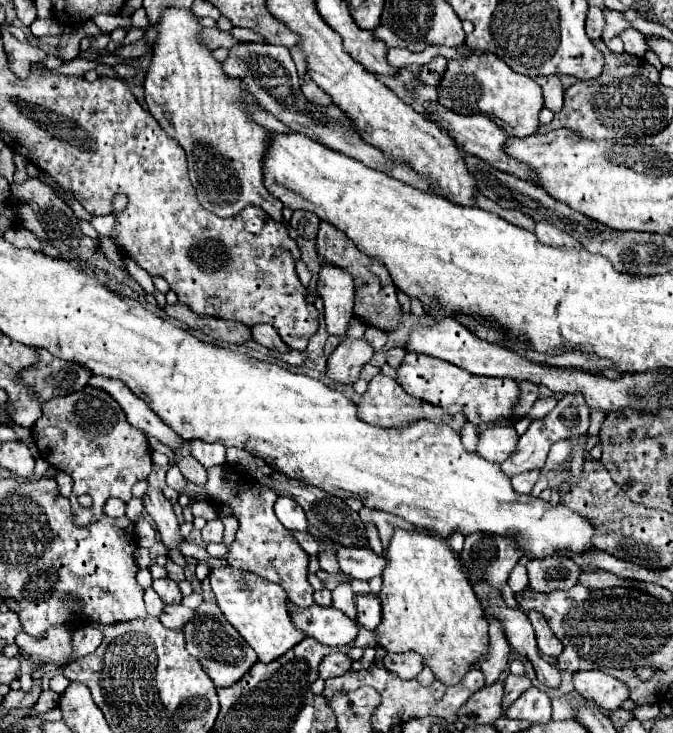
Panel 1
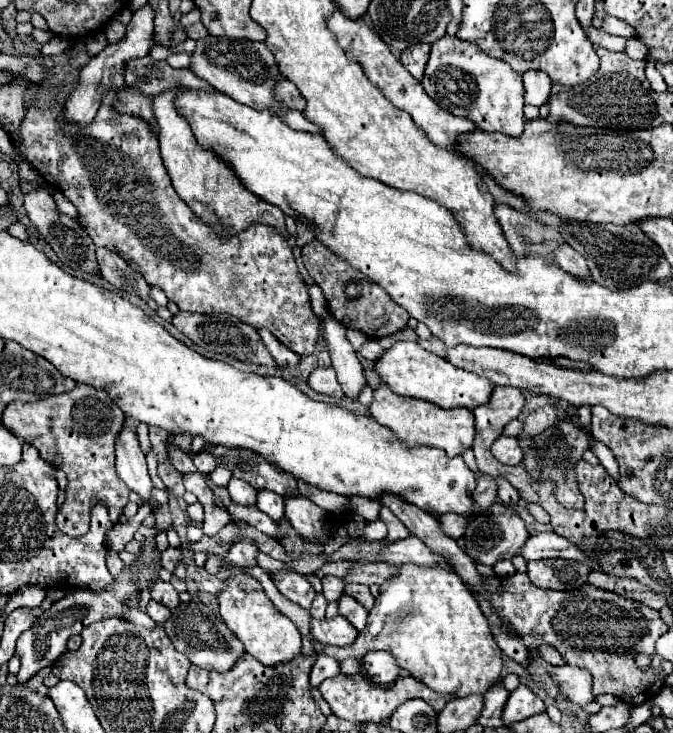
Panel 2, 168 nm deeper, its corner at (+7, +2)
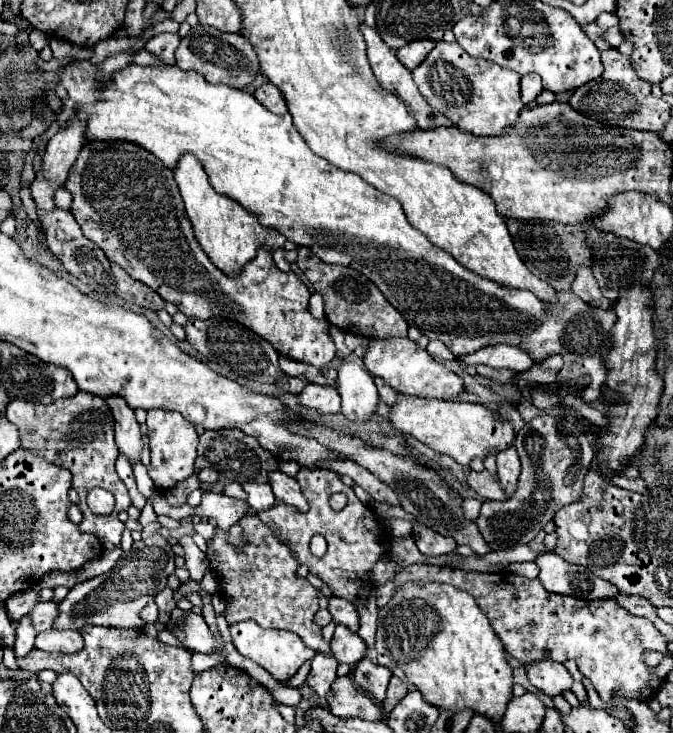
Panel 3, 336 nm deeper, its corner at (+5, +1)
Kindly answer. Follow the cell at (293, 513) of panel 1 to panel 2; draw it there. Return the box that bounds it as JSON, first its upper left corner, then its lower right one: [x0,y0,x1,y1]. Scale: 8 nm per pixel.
[257,491,285,521]

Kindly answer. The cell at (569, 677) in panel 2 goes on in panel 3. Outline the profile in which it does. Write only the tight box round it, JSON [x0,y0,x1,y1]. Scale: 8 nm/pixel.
[527,660,575,696]

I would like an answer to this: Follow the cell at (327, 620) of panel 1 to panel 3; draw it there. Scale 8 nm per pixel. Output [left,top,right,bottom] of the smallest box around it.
[331,624,367,666]

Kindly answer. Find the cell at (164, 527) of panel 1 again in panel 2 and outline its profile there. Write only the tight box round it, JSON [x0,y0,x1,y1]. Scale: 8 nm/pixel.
[115,423,159,509]

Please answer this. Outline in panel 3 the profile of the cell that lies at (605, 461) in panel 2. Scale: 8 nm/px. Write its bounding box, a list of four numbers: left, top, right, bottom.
[609,476,647,494]

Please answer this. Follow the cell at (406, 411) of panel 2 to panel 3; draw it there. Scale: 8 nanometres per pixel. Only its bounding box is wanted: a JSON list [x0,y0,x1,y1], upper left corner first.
[389,394,513,464]

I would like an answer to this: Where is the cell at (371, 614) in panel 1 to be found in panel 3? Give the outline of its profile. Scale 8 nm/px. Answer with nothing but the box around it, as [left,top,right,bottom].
[329,596,359,632]

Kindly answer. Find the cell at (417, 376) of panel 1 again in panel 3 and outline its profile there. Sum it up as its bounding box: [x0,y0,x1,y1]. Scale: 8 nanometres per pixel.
[363,338,465,400]

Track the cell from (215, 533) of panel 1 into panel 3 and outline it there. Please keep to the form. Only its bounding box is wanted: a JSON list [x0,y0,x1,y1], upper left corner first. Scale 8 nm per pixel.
[193,492,247,530]

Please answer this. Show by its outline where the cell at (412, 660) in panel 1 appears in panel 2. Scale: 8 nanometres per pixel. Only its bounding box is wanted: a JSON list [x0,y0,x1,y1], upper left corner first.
[363,651,399,685]

